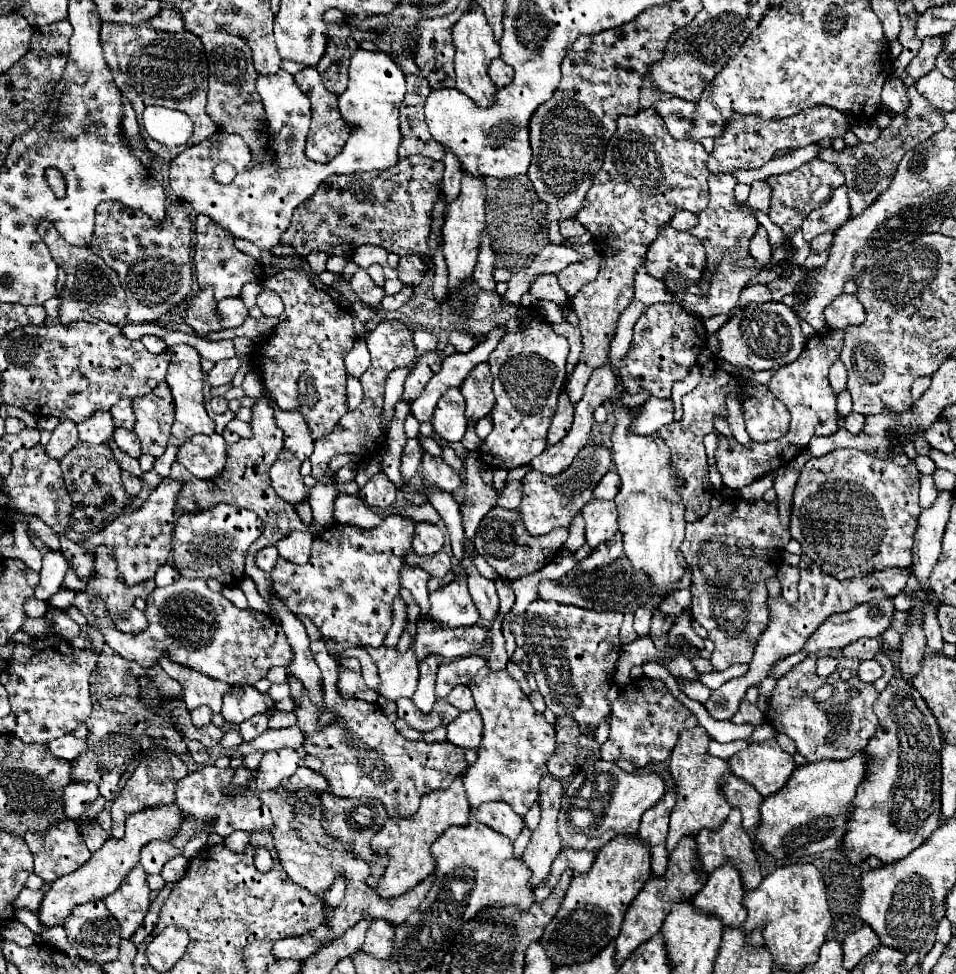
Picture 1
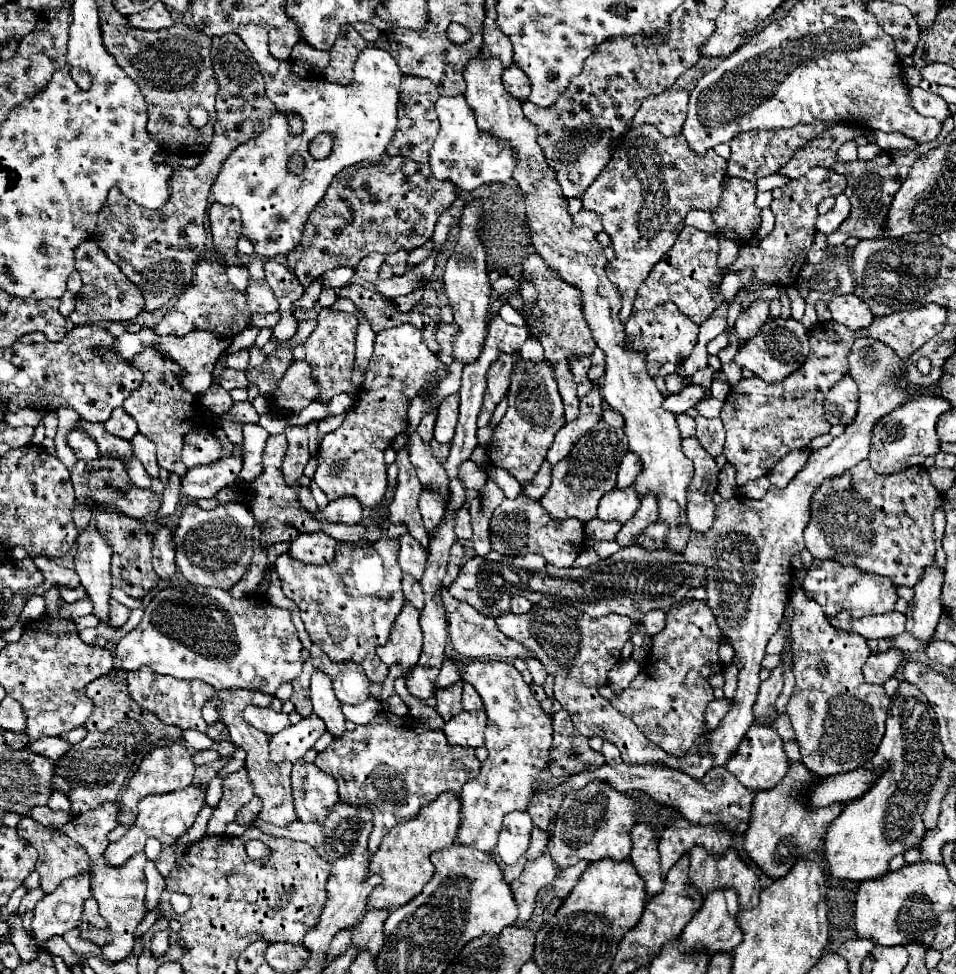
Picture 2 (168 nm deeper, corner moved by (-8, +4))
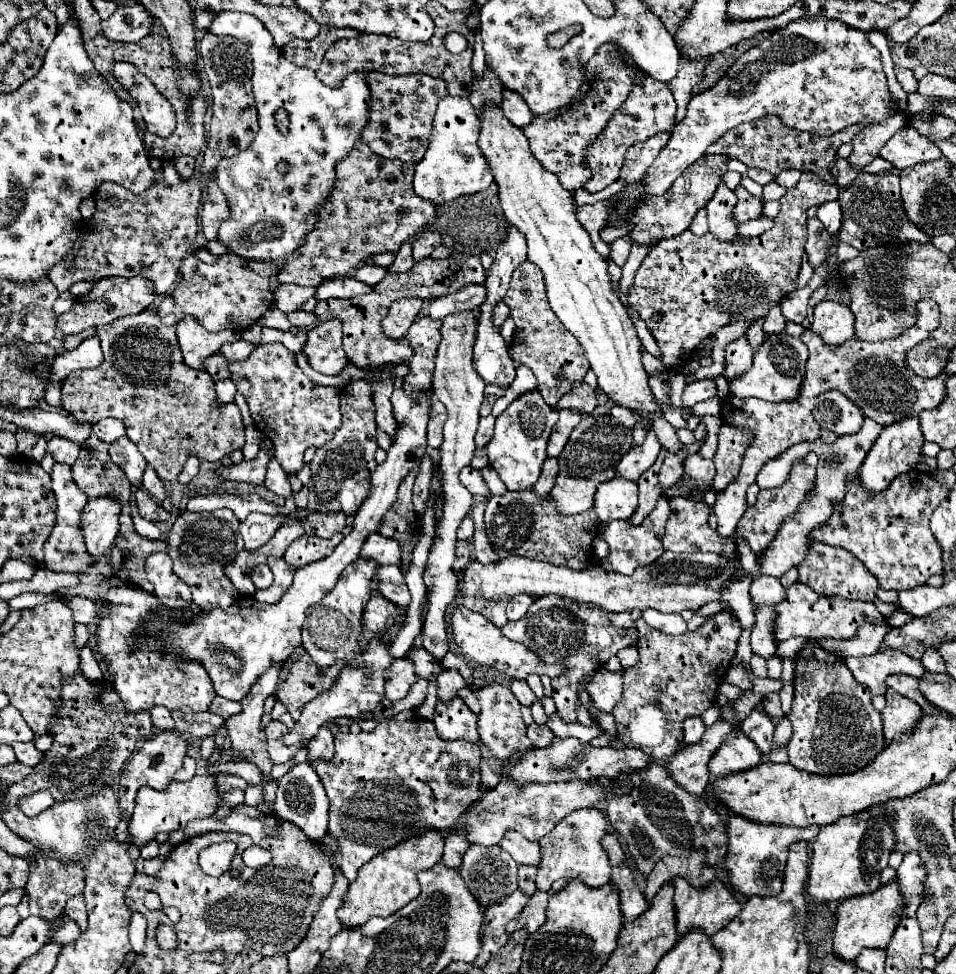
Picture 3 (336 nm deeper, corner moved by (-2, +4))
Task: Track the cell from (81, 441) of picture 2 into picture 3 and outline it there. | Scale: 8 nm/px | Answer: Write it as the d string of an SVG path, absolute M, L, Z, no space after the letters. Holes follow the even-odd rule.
M54 437L54 439L50 439L50 441L48 441L46 451L54 457L54 461L56 461L56 463L72 465L72 463L78 459L80 445L78 445L78 443L74 443L74 441L62 439L62 437Z

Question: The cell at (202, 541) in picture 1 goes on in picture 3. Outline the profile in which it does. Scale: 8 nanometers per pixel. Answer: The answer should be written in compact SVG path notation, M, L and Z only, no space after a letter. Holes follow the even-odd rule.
M216 509L206 513L184 511L172 525L168 537L168 555L174 561L174 573L190 587L192 599L200 611L212 611L214 607L228 609L238 599L238 591L222 569L236 559L242 551L240 521L230 509Z

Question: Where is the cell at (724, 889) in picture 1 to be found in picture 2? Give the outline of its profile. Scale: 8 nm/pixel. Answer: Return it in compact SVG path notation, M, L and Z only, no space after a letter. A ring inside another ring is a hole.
M732 887L710 891L704 897L702 907L696 911L696 915L690 919L690 923L684 927L680 939L684 939L684 947L696 947L696 943L708 943L712 947L712 953L716 951L734 951L736 945L742 941L742 929L736 921L740 911L738 903L738 891Z

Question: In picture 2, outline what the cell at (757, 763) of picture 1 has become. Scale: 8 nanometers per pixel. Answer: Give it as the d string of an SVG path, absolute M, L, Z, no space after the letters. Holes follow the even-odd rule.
M752 725L748 729L748 735L744 735L738 751L728 759L726 769L732 771L744 787L758 793L758 791L774 789L790 771L790 761L788 761L788 755L784 753L784 743L774 727Z

